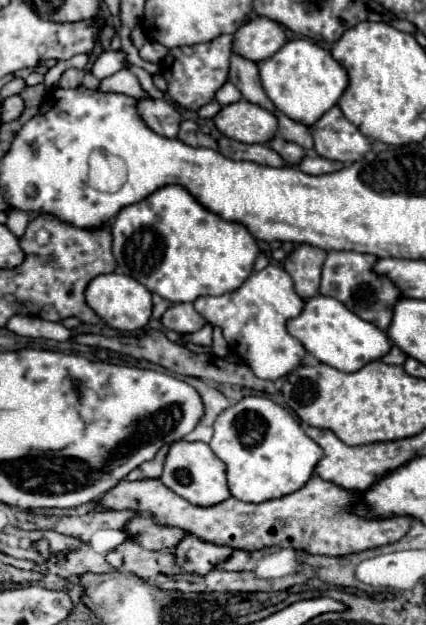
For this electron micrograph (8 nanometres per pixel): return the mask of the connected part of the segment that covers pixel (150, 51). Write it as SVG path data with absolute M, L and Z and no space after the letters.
M147 40L143 44L143 48L139 50L139 54L141 54L143 60L153 62L153 64L159 64L163 60L163 56L167 54L167 48L161 46L161 44L157 44L157 42L153 42L153 40Z

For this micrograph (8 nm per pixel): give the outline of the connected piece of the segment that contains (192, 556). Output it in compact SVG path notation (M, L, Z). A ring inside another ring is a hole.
M187 536L175 548L177 564L185 572L195 572L195 574L211 572L217 564L229 560L231 554L233 548L225 548L219 544L205 544L205 540L197 540L195 536Z

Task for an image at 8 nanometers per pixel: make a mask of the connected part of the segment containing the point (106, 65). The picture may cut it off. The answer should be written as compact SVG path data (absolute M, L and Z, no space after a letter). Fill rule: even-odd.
M105 50L97 56L97 64L91 64L91 74L99 80L115 74L119 70L119 62L115 56L123 56L123 66L125 66L125 54L123 52L113 52L113 50Z

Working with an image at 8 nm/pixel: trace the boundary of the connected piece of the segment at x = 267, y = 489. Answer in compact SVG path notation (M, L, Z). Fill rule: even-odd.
M245 396L235 406L223 410L215 424L211 450L227 466L231 496L243 502L265 502L301 490L313 476L323 452L305 436L299 420L265 396Z

